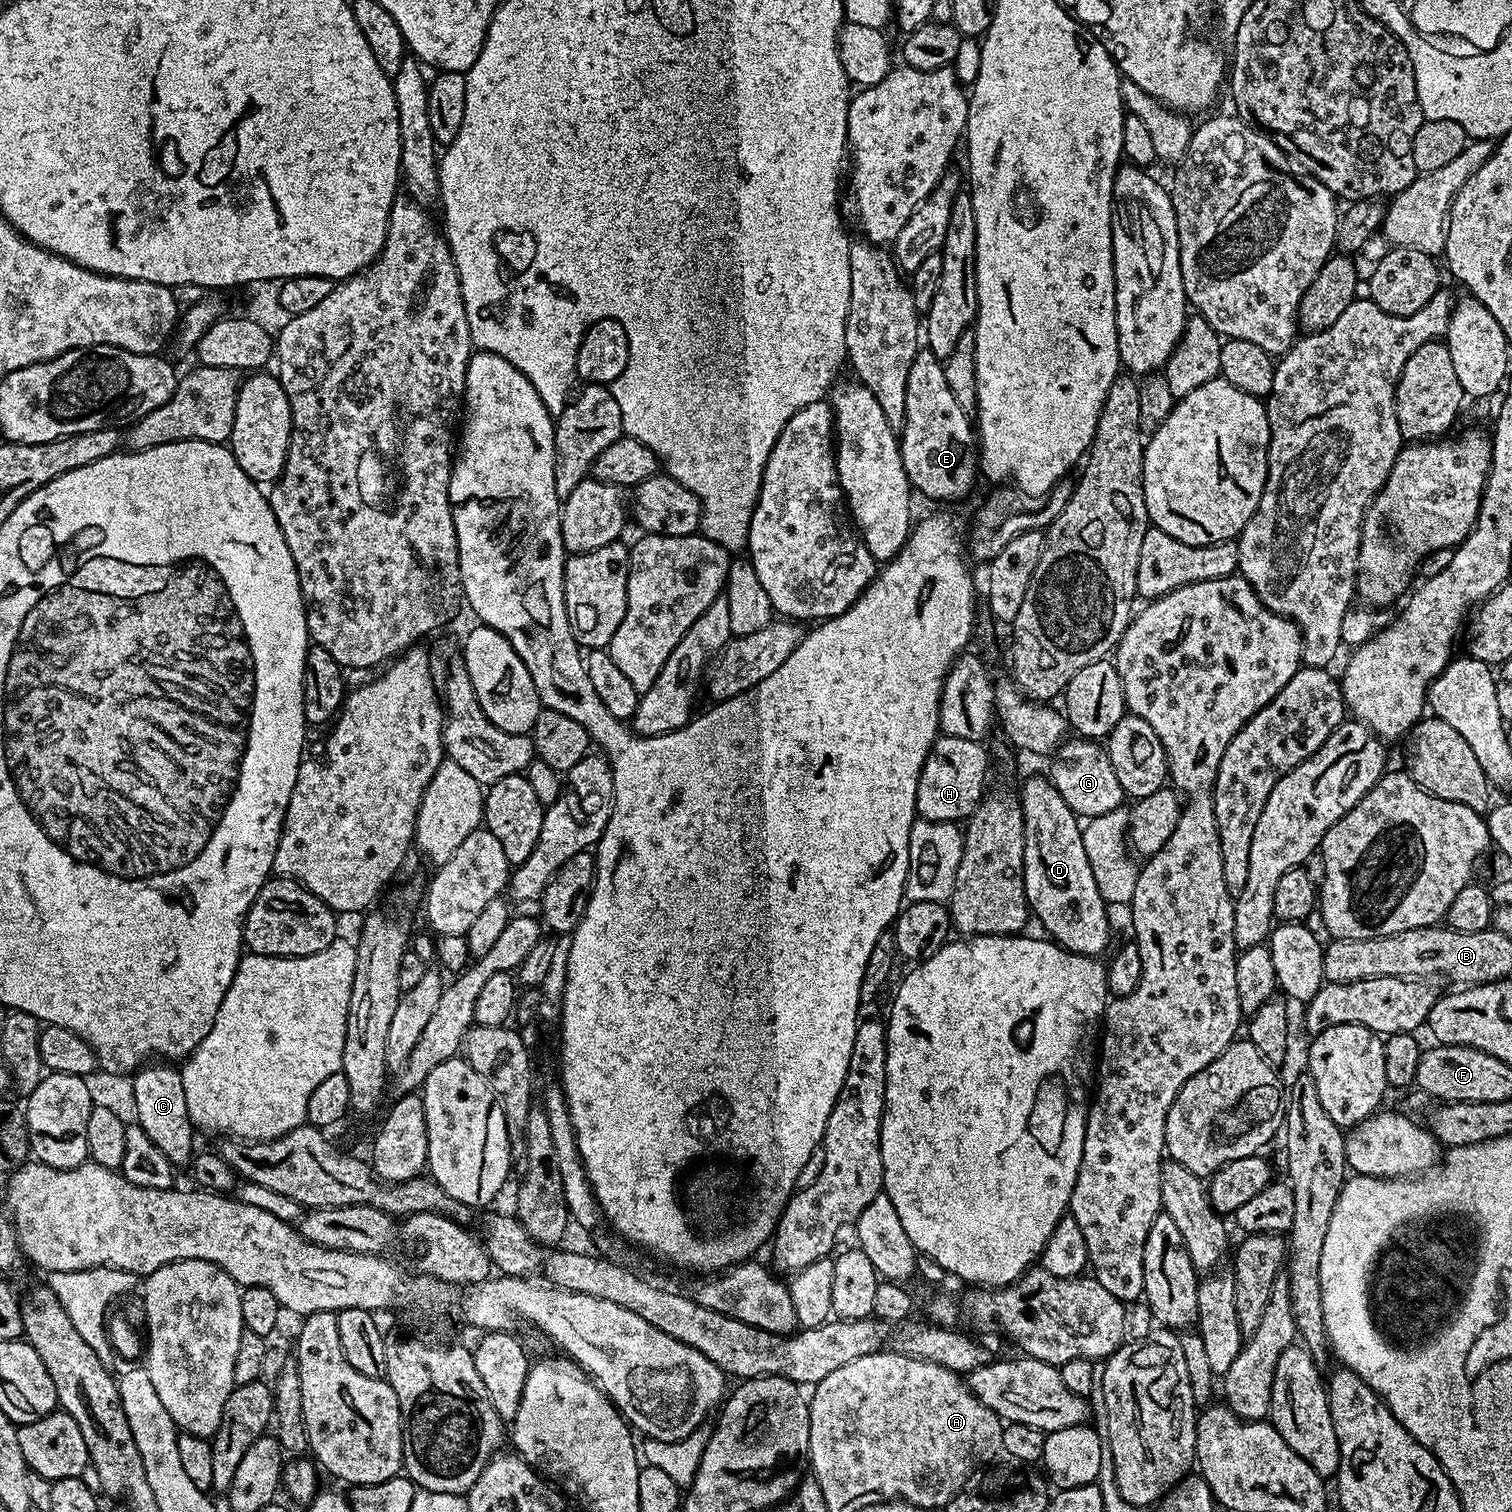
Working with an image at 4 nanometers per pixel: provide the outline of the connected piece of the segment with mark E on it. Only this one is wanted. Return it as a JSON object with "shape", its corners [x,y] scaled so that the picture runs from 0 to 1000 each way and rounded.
{"shape":[[[609,231],[606,233],[604,239],[602,239],[602,250],[599,250],[598,282],[595,284],[594,290],[599,316],[608,327],[609,325],[616,331],[635,331],[645,321],[647,315],[647,288],[641,273],[638,272],[631,264],[631,258],[628,258],[626,253],[624,241],[617,233]]]}

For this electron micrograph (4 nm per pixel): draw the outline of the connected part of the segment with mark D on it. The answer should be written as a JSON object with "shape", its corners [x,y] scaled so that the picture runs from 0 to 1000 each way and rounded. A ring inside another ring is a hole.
{"shape":[[[692,513],[683,513],[676,519],[674,519],[673,526],[675,535],[677,539],[677,585],[682,605],[685,608],[686,606],[688,612],[694,616],[691,617],[706,630],[727,633],[730,631],[728,630],[733,629],[733,601],[728,593],[726,583],[724,583],[724,575],[721,575],[721,567],[717,559],[715,543],[708,536],[708,533],[702,530],[702,525],[700,525]]]}

